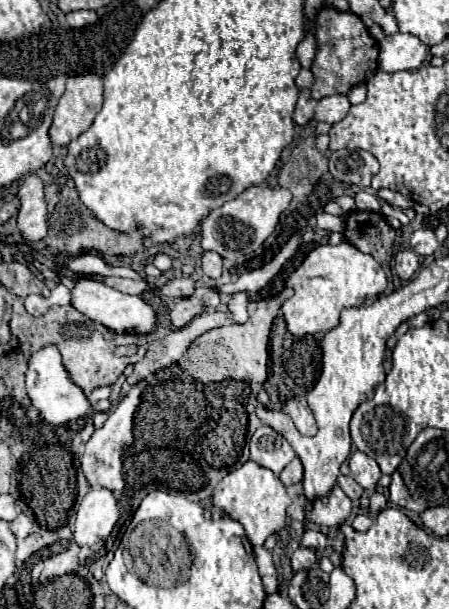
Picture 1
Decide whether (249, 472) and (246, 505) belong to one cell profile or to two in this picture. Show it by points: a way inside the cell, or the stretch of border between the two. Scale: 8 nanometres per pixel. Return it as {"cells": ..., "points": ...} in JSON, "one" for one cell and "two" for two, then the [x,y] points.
{"cells":"one","points":[[254,489]]}

